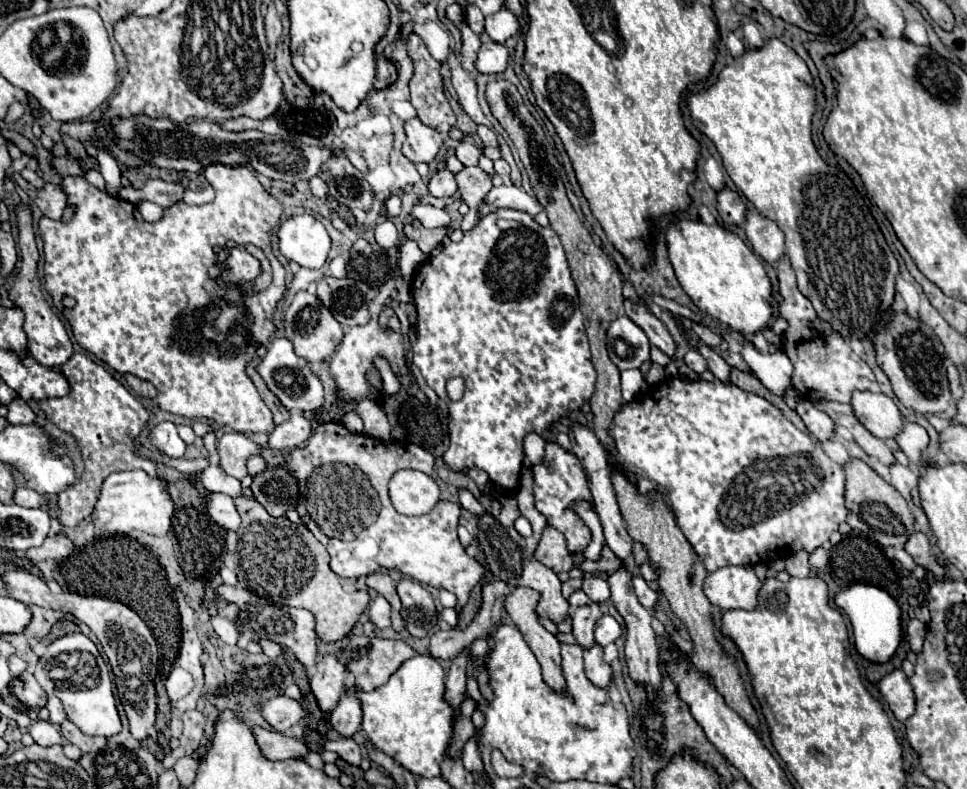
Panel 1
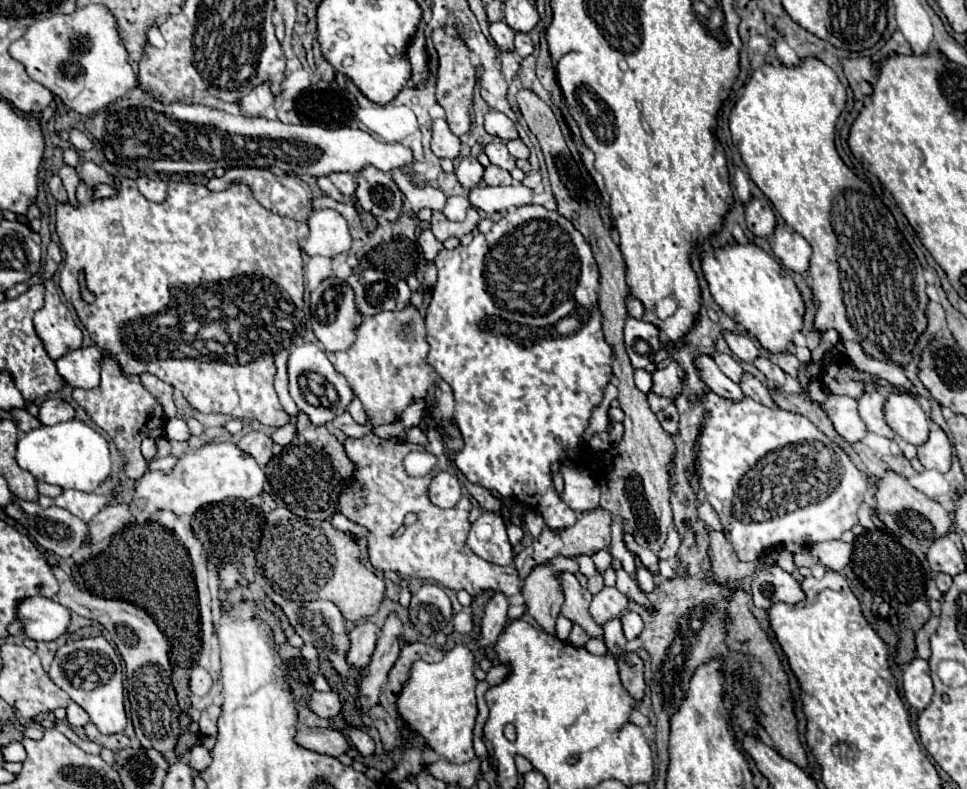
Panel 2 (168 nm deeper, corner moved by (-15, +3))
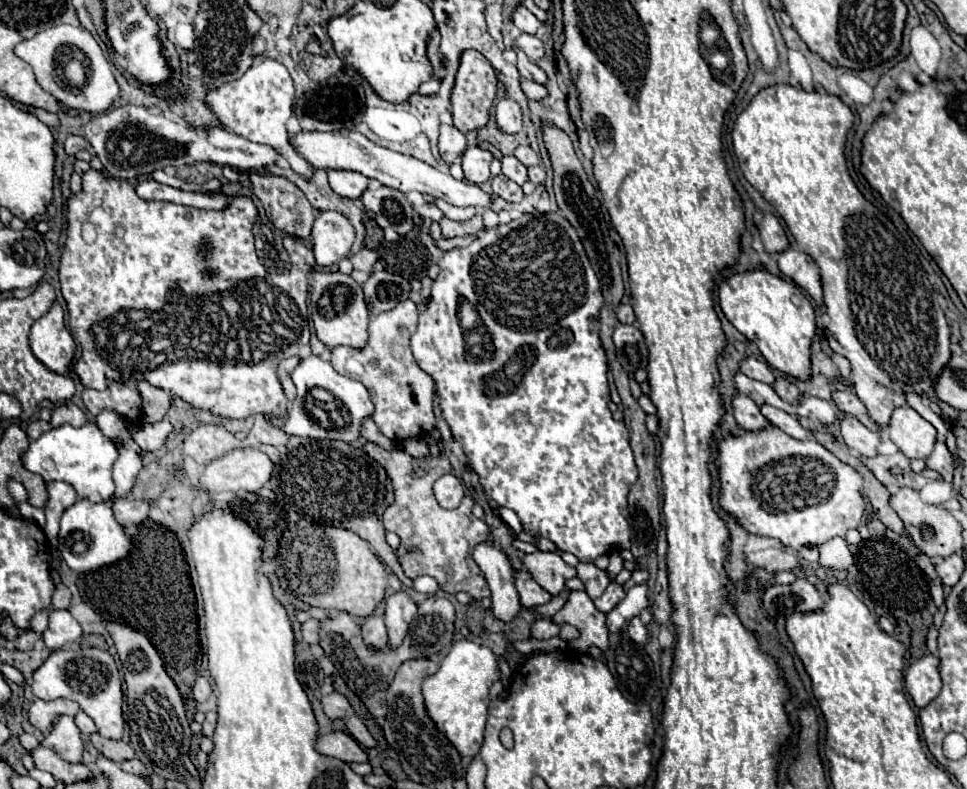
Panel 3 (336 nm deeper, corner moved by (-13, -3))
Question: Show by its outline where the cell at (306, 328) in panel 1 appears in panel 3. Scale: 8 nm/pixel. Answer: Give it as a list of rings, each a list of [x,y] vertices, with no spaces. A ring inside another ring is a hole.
[[[313,272],[311,286],[311,318],[315,324],[317,338],[327,346],[353,346],[363,348],[367,344],[369,310],[363,300],[361,286],[343,272]]]

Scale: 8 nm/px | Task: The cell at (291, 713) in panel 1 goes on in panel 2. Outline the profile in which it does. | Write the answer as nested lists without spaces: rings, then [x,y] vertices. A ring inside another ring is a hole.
[[[333,690],[327,692],[313,692],[311,700],[309,700],[311,710],[321,716],[321,718],[333,718],[341,712],[341,700],[339,694]]]

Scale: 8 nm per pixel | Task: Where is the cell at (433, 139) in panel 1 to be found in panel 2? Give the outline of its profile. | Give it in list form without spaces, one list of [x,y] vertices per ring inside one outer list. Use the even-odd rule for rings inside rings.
[[[435,120],[433,122],[433,140],[431,140],[431,150],[439,158],[457,158],[461,150],[461,140],[455,136],[445,120]]]

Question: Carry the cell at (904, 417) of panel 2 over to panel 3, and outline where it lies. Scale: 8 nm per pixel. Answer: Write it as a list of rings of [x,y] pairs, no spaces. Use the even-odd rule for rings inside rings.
[[[899,406],[889,422],[889,436],[907,458],[927,458],[935,444],[935,428],[911,406]]]

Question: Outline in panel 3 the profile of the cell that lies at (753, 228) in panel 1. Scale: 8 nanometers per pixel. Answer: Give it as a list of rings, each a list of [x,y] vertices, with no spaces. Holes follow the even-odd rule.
[[[787,248],[777,256],[779,270],[789,276],[797,286],[805,288],[811,298],[821,302],[821,282],[819,282],[819,270],[817,264],[801,250]]]

